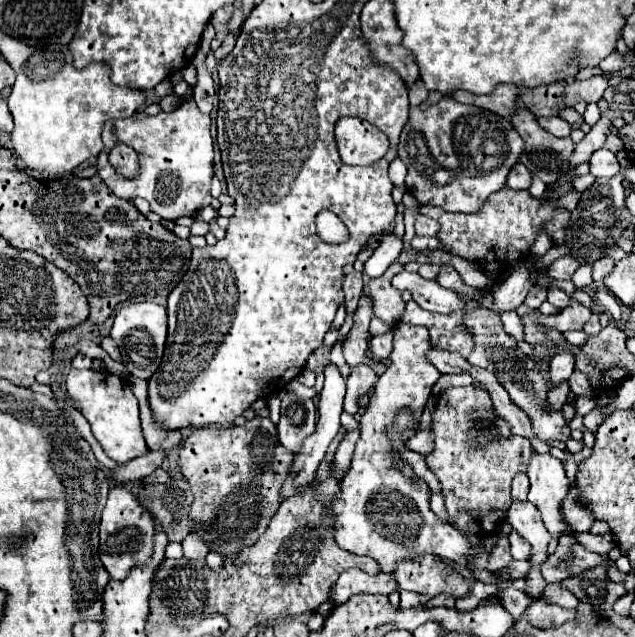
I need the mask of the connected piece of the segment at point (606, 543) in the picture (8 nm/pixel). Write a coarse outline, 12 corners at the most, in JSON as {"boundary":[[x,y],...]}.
{"boundary":[[574,532],[586,550],[606,556],[616,544],[612,534]]}

